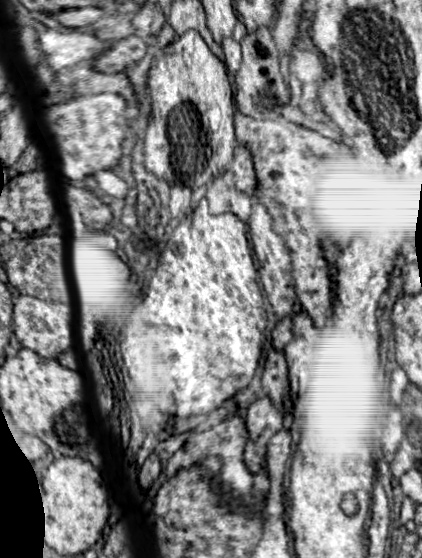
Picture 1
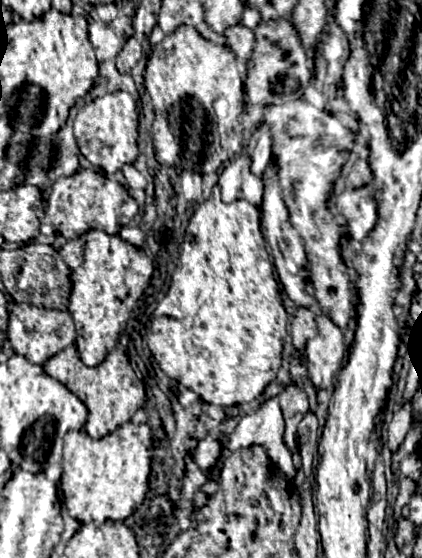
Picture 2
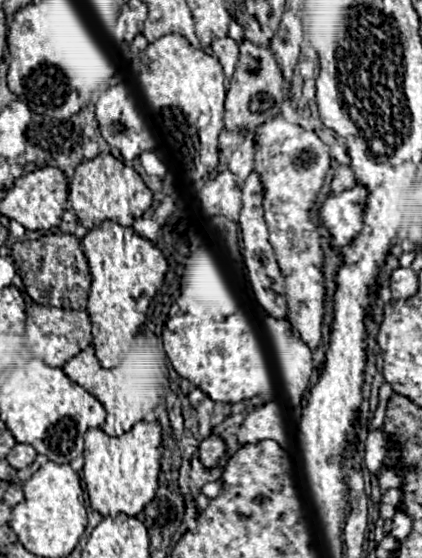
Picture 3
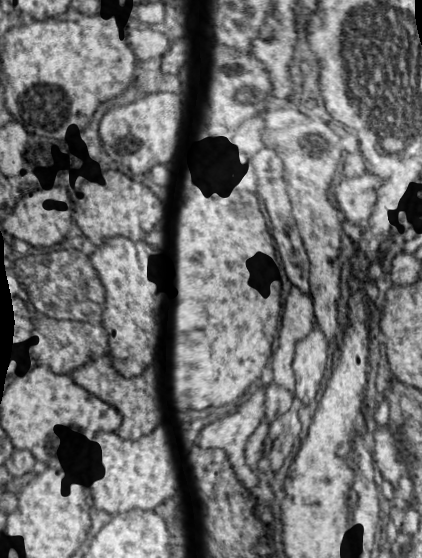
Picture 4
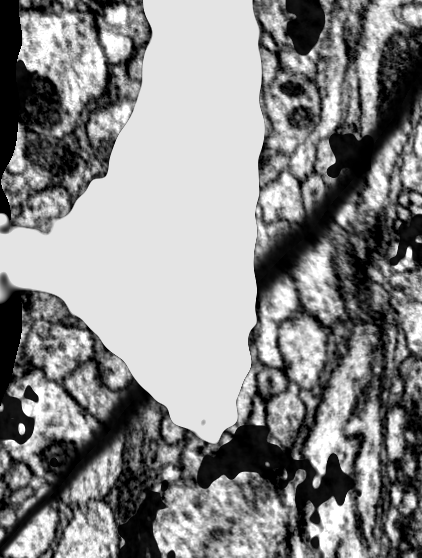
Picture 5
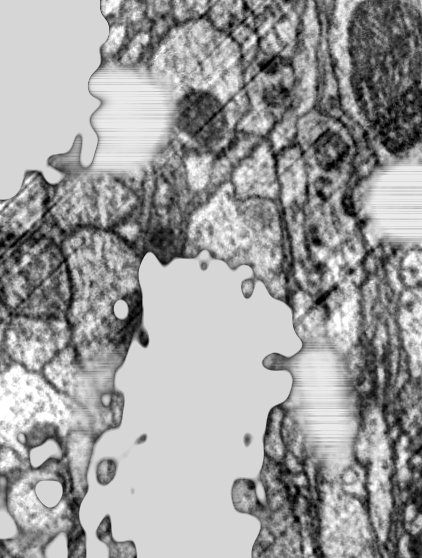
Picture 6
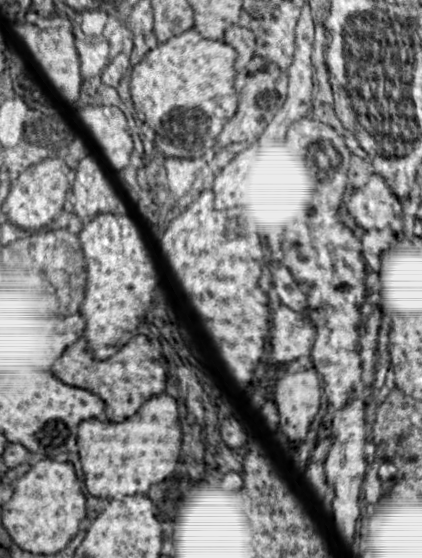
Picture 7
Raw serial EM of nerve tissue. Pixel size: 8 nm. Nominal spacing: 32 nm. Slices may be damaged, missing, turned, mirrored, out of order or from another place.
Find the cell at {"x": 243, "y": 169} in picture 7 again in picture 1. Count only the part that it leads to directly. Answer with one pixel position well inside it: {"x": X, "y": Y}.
{"x": 221, "y": 195}

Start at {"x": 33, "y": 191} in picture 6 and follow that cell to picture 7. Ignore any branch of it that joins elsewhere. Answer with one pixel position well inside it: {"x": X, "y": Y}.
{"x": 37, "y": 199}

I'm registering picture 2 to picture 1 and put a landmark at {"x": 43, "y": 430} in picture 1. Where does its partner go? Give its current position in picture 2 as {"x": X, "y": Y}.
{"x": 9, "y": 444}

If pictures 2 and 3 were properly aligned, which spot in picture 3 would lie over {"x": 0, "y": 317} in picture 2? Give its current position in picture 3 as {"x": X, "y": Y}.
{"x": 17, "y": 320}

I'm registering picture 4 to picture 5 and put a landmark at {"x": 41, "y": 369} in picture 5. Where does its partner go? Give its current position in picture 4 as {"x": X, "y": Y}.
{"x": 49, "y": 364}

